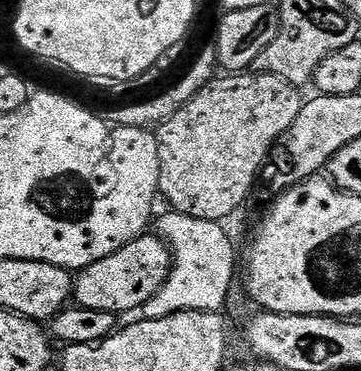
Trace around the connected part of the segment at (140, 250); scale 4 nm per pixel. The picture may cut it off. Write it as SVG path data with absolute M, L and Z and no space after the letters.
M146 232L131 244L119 248L119 252L111 252L111 256L80 271L73 284L73 298L76 305L83 309L97 309L116 316L123 316L128 310L137 312L159 292L159 288L163 288L172 266L169 247L160 237Z

